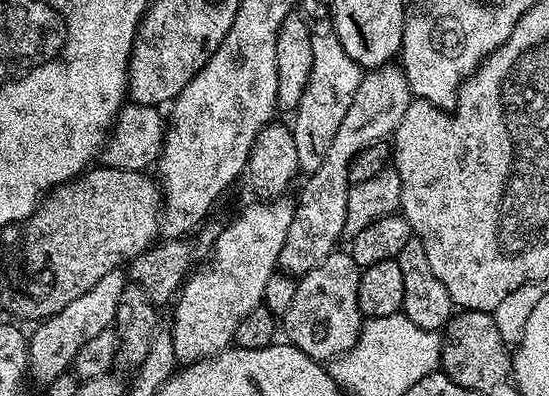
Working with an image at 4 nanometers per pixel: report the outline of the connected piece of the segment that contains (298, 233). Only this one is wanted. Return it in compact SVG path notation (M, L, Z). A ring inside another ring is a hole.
M386 63L362 75L351 107L347 108L322 163L313 174L304 179L305 184L299 196L296 195L291 225L277 262L284 273L291 276L306 274L311 268L318 266L327 255L334 253L335 244L345 231L351 160L363 148L386 141L396 130L412 101L412 90L400 65Z

